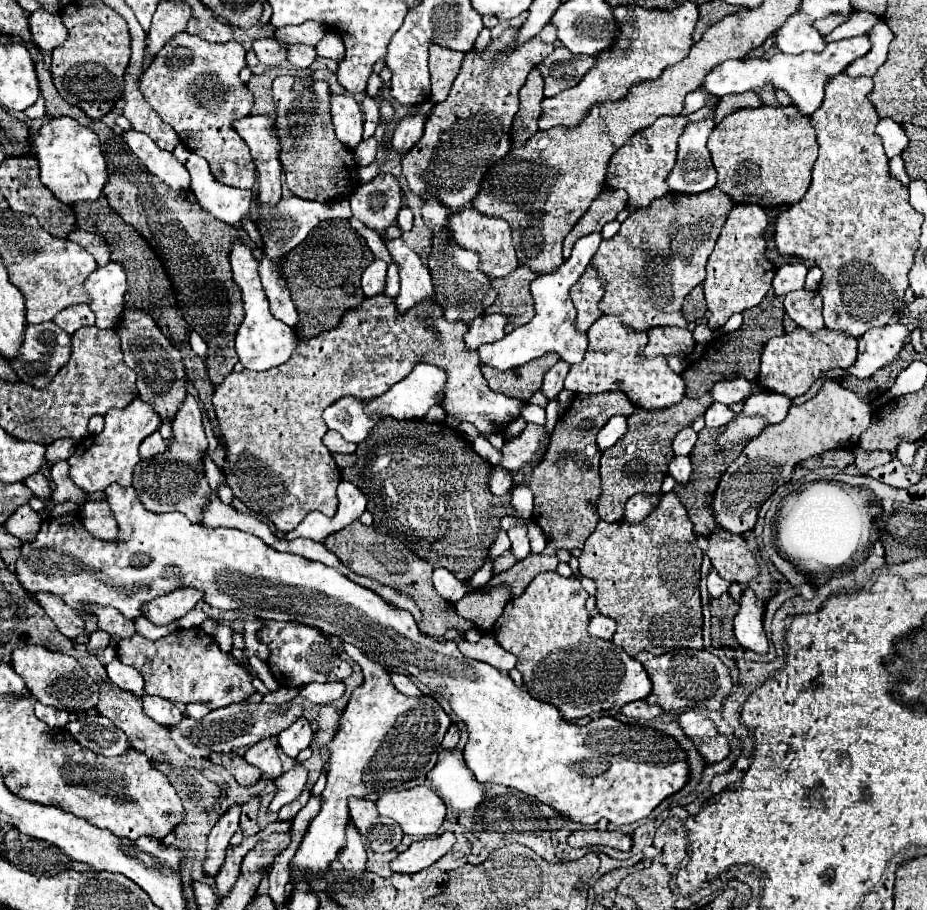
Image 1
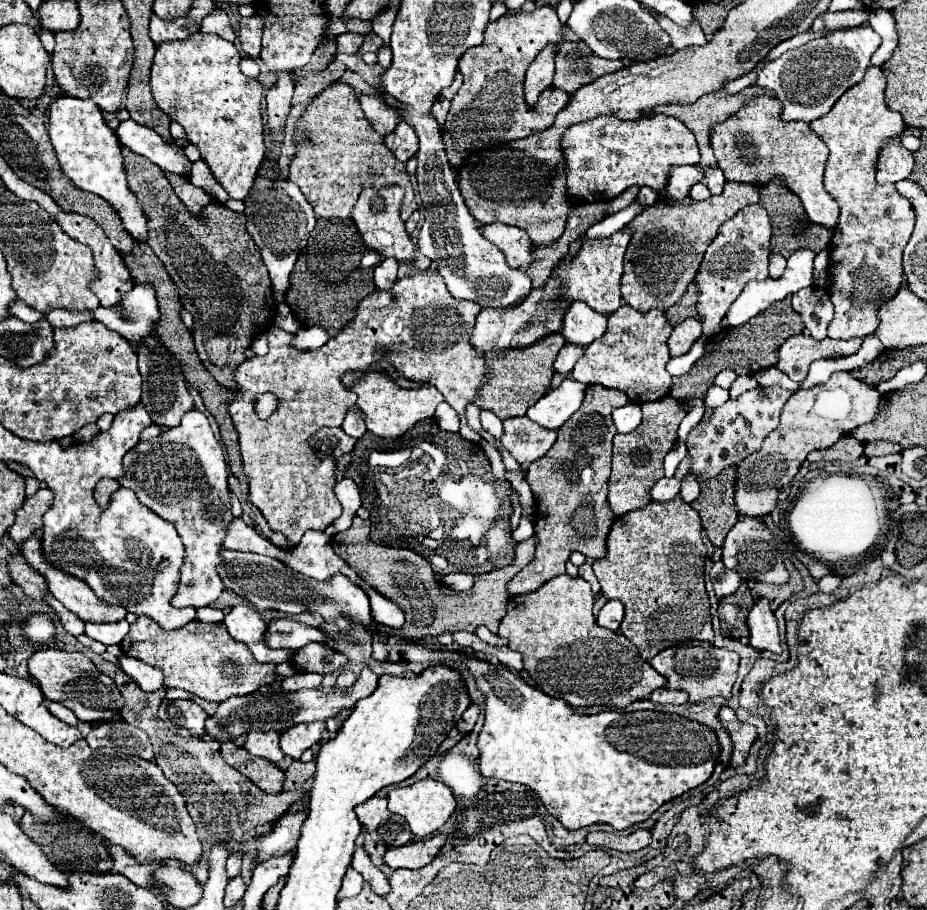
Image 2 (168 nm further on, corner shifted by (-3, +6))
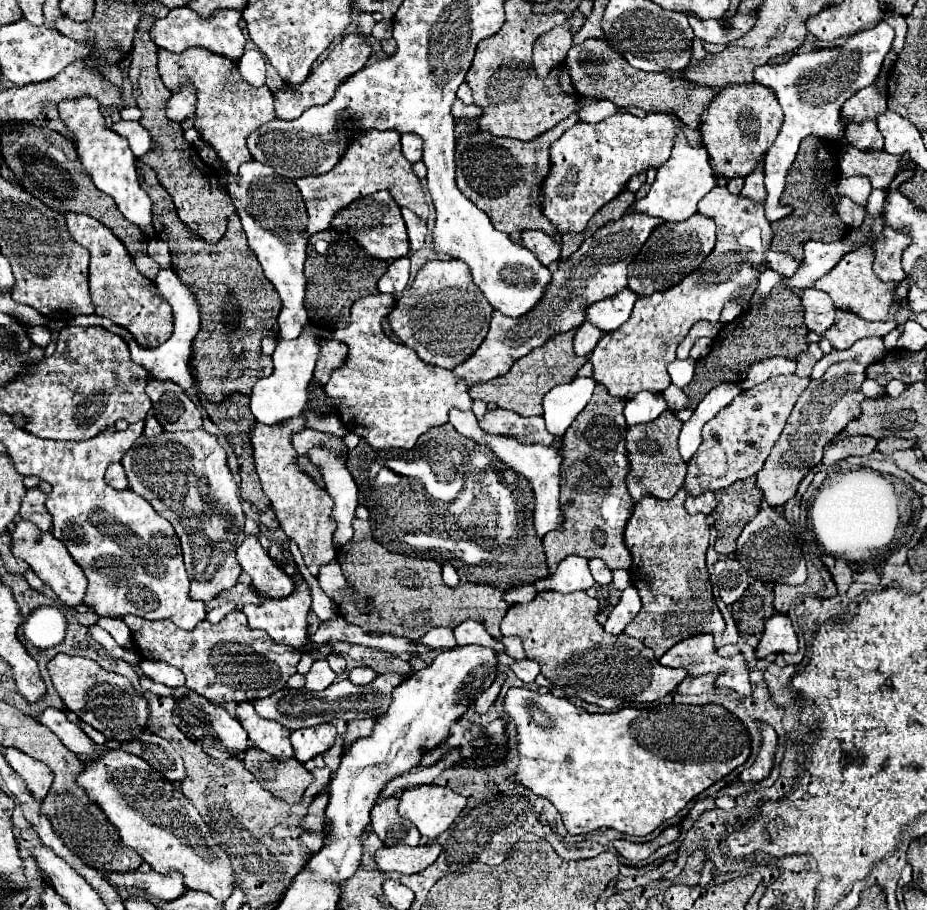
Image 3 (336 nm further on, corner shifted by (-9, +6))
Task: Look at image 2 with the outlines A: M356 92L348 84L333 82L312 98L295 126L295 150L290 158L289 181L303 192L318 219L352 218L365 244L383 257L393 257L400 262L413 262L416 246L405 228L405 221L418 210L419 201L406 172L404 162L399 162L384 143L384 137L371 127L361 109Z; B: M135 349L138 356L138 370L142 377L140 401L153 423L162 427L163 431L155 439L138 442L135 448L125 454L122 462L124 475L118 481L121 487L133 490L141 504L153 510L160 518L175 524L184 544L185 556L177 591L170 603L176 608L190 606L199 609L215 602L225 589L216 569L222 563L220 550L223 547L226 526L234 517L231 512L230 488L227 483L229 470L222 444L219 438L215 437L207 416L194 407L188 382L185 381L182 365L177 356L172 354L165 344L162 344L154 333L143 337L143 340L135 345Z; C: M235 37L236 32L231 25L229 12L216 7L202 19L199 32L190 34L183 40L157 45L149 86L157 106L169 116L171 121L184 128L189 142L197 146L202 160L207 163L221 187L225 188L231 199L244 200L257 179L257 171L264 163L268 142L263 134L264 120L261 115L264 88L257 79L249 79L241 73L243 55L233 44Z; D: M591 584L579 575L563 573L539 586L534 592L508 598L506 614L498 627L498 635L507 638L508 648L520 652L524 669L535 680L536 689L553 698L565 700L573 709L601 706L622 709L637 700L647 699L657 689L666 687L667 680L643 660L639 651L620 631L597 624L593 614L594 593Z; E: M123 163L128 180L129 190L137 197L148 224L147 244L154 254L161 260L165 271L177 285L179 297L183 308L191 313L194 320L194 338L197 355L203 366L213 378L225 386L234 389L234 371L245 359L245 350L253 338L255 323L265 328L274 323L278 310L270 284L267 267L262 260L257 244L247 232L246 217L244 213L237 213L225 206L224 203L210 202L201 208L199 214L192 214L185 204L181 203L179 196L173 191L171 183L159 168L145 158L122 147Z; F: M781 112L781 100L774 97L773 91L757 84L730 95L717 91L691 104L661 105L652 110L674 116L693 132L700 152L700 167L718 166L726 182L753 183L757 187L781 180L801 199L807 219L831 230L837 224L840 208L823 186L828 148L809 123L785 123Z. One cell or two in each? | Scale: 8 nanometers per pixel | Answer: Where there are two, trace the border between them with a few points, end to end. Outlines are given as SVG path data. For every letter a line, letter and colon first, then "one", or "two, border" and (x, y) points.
A: two, border (351, 217), (357, 196), (365, 187), (394, 183), (403, 190), (398, 208), (403, 223)
B: two, border (194, 407), (189, 409), (175, 426), (163, 429)
C: two, border (200, 31), (220, 35), (232, 42)
D: one
E: one
F: two, border (773, 97), (762, 94), (747, 100), (710, 130), (710, 147), (718, 165)

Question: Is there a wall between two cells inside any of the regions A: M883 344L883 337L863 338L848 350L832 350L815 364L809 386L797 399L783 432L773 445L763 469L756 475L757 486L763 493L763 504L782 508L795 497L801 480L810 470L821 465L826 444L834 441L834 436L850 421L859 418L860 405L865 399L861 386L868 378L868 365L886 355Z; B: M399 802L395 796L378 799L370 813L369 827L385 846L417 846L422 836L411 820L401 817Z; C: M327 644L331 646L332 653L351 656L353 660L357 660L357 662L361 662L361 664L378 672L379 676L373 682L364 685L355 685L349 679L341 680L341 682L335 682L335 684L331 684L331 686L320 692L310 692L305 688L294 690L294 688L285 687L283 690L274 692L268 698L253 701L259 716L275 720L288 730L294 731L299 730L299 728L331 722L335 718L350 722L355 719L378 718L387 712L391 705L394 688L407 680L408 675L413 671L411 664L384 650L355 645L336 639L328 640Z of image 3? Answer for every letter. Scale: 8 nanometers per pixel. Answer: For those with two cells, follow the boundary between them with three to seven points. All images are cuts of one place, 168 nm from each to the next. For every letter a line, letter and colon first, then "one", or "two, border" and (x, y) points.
A: two, border (868, 364), (856, 359), (836, 361), (819, 377), (812, 380)
B: one
C: two, border (379, 675), (385, 672), (403, 672), (407, 675)

